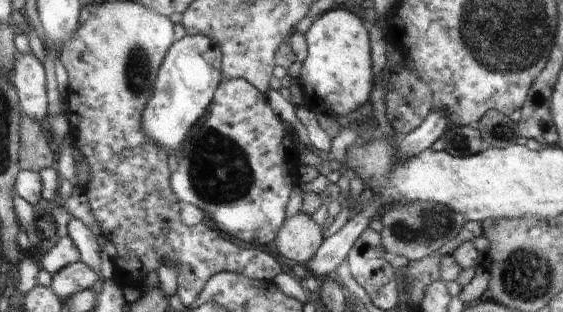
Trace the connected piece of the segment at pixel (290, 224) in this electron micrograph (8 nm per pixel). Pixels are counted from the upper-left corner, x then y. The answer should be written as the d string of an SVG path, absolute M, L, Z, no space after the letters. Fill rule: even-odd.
M300 212L285 220L285 226L280 228L280 234L274 242L281 256L305 266L305 262L316 254L317 248L323 246L323 236L319 226L311 220L311 215Z

